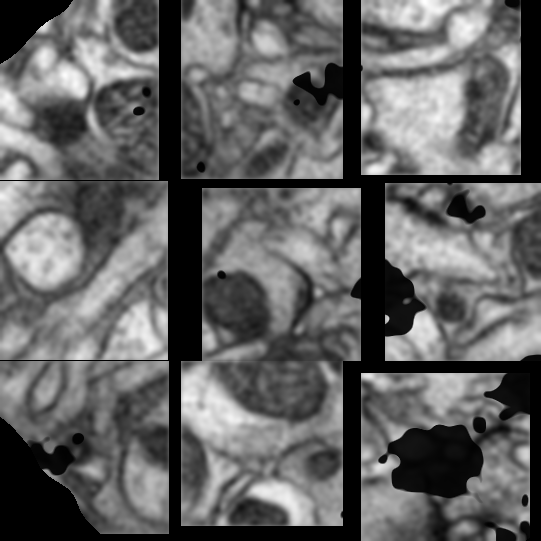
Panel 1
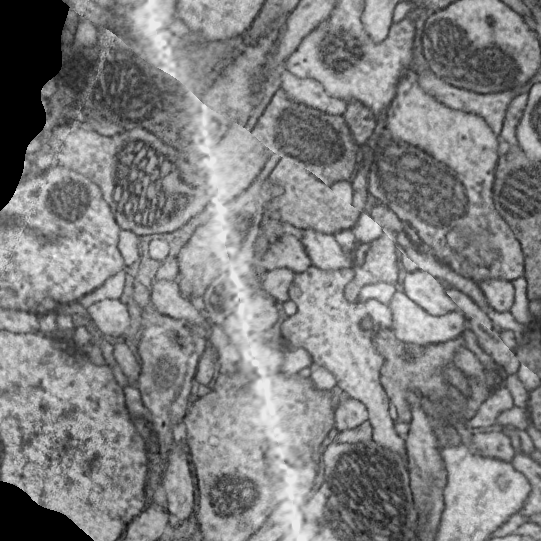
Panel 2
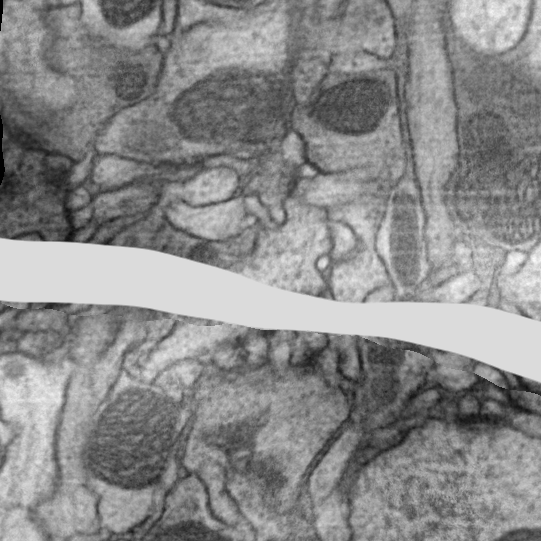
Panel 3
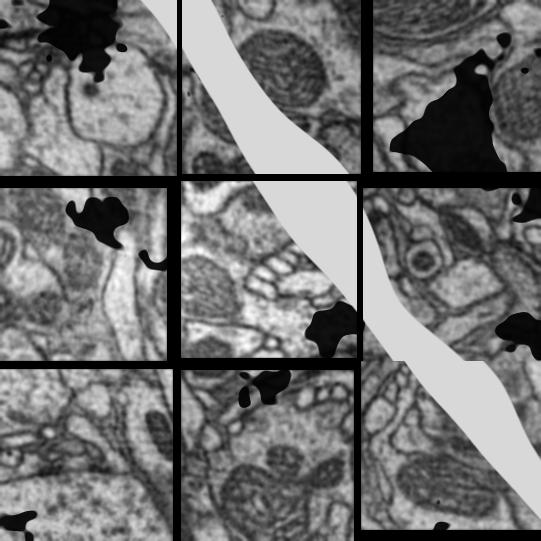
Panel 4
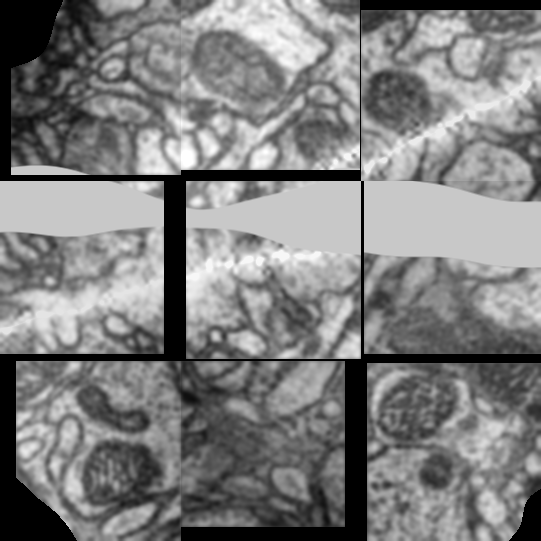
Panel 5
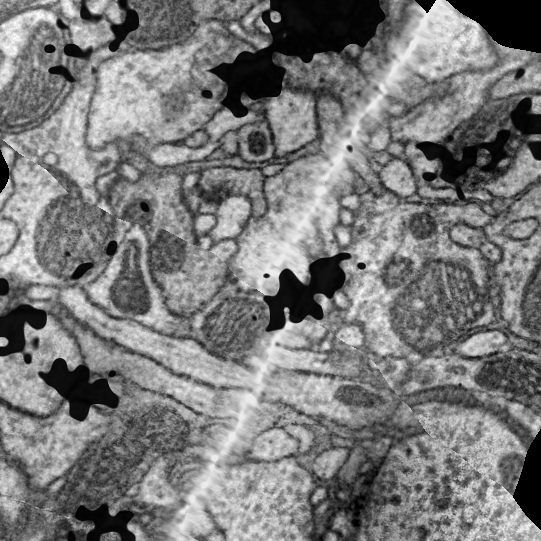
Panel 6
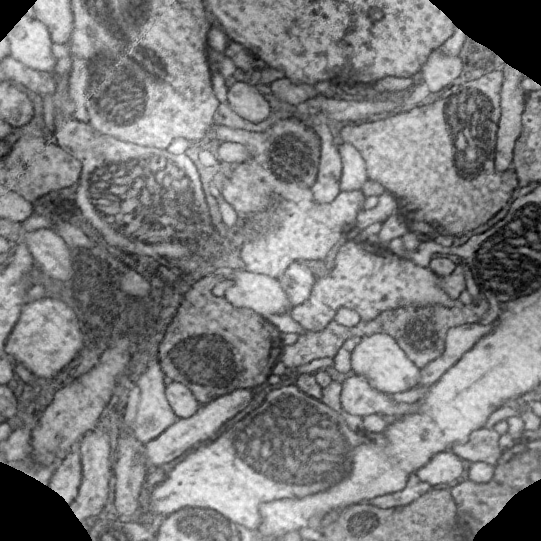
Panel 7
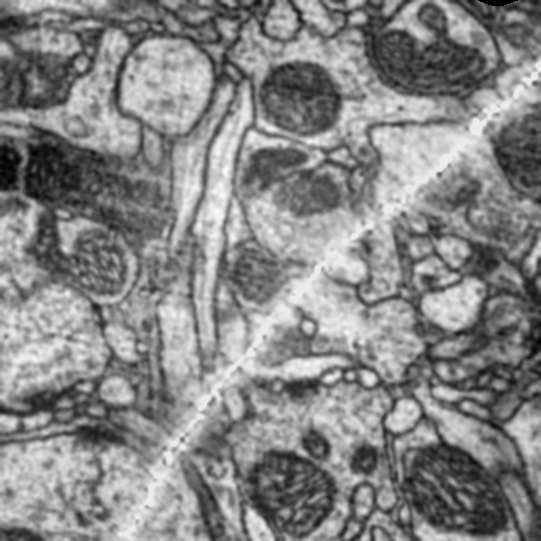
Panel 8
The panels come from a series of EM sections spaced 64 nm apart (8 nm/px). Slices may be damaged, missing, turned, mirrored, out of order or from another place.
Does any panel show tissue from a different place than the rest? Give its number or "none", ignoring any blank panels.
none

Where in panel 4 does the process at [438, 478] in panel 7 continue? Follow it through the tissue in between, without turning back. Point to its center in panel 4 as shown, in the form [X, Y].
[537, 237]

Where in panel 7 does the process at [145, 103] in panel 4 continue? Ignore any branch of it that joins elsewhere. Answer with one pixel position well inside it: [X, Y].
[48, 337]

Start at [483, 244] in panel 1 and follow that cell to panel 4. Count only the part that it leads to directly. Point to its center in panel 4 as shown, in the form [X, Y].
[377, 416]

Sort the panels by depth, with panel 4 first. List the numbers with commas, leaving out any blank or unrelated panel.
4, 6, 8, 5, 2, 3, 1, 7

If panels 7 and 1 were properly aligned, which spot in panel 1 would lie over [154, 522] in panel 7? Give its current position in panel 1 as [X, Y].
[126, 440]

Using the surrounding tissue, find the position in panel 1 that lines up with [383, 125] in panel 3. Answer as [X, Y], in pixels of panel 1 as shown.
[232, 267]

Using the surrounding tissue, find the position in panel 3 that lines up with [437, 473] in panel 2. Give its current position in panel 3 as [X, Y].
[76, 389]

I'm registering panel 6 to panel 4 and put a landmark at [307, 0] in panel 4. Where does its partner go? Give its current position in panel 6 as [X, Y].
[16, 179]

